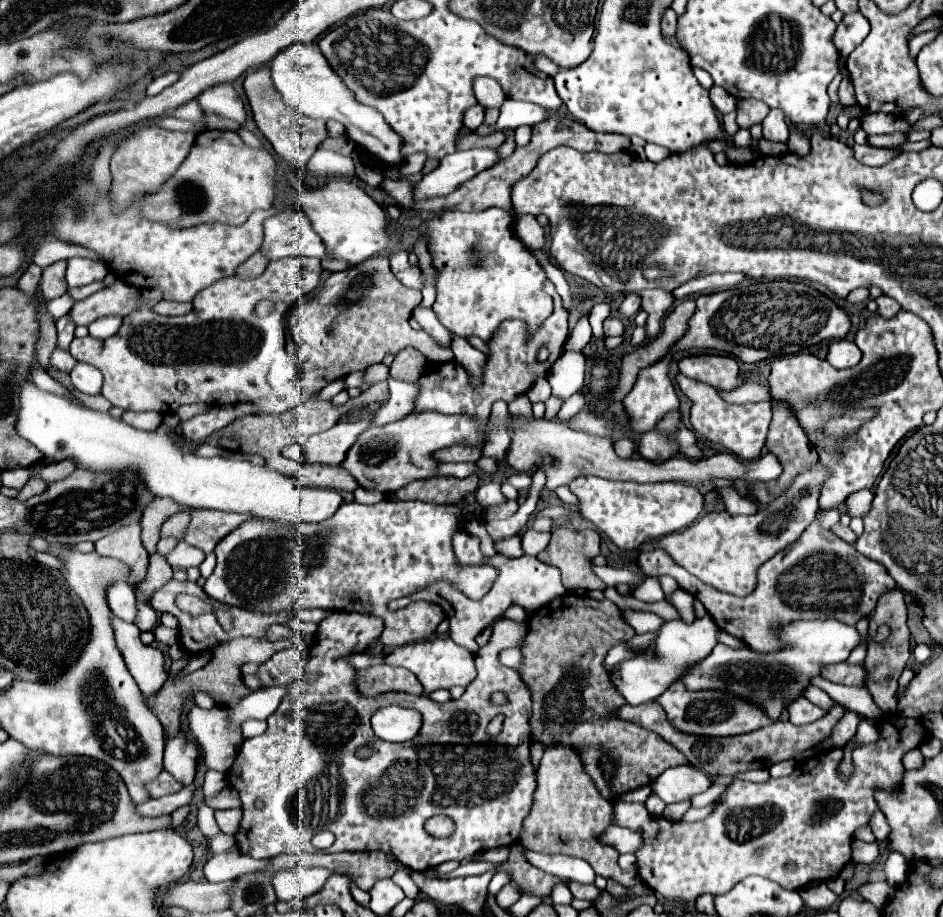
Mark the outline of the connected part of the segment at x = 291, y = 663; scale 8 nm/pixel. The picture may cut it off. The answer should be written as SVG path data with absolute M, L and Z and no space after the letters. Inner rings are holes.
M303 644L285 648L281 652L277 652L275 656L271 656L265 664L259 666L257 670L257 678L261 682L261 686L283 686L289 684L297 678L297 674L303 670L305 658L307 658L307 648ZM269 676L273 682L269 682Z

